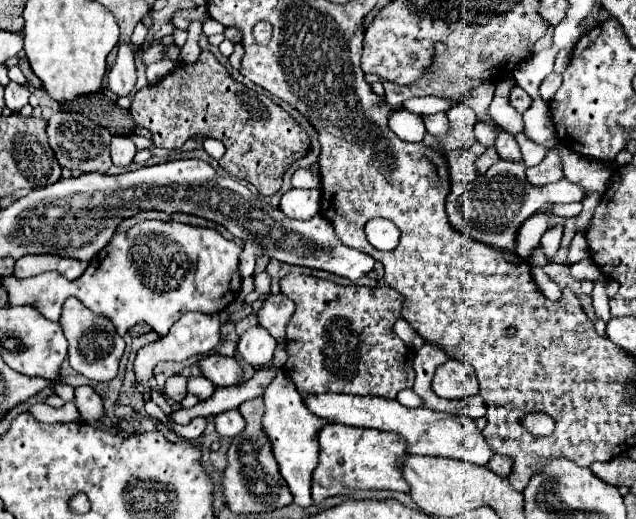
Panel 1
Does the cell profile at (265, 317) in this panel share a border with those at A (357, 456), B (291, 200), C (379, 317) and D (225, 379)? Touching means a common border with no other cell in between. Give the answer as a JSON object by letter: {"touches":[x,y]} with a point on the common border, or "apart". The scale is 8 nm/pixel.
{"A":"apart","B":"apart","C":{"touches":[285,328]},"D":"apart"}

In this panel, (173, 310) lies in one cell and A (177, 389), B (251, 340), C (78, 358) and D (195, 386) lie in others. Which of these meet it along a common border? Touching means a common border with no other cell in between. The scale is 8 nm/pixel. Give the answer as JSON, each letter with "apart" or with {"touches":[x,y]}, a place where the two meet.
{"A":"apart","B":"apart","C":{"touches":[91,311]},"D":"apart"}

